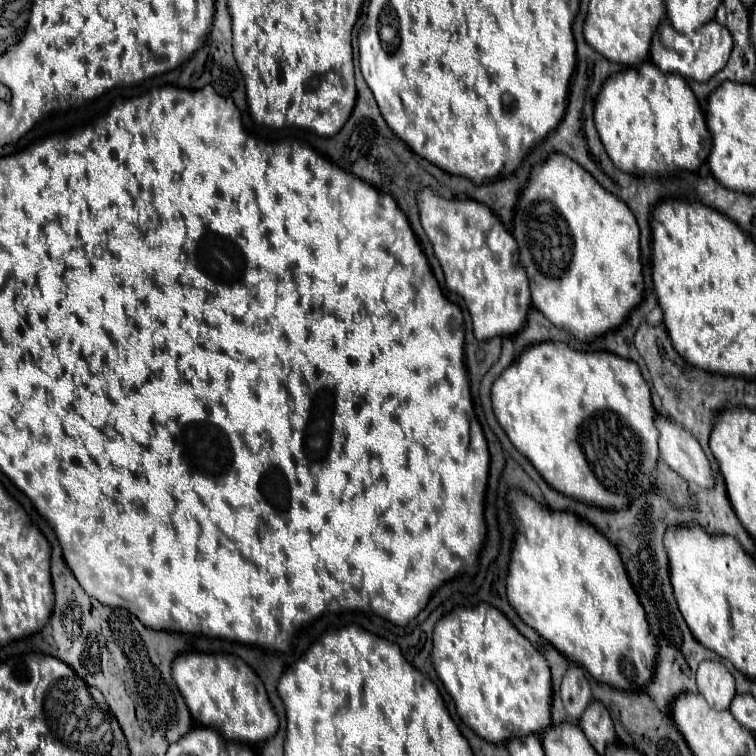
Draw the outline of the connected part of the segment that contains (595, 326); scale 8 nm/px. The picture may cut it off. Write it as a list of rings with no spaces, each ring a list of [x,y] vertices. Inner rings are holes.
[[[555,152],[541,166],[533,168],[529,184],[519,196],[511,232],[519,244],[533,306],[575,340],[591,342],[607,330],[619,328],[629,312],[643,302],[639,226],[633,212],[569,156]]]

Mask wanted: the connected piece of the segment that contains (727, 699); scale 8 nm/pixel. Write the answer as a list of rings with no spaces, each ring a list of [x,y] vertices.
[[[705,660],[697,670],[697,690],[711,708],[727,710],[735,698],[735,678],[721,662]]]

